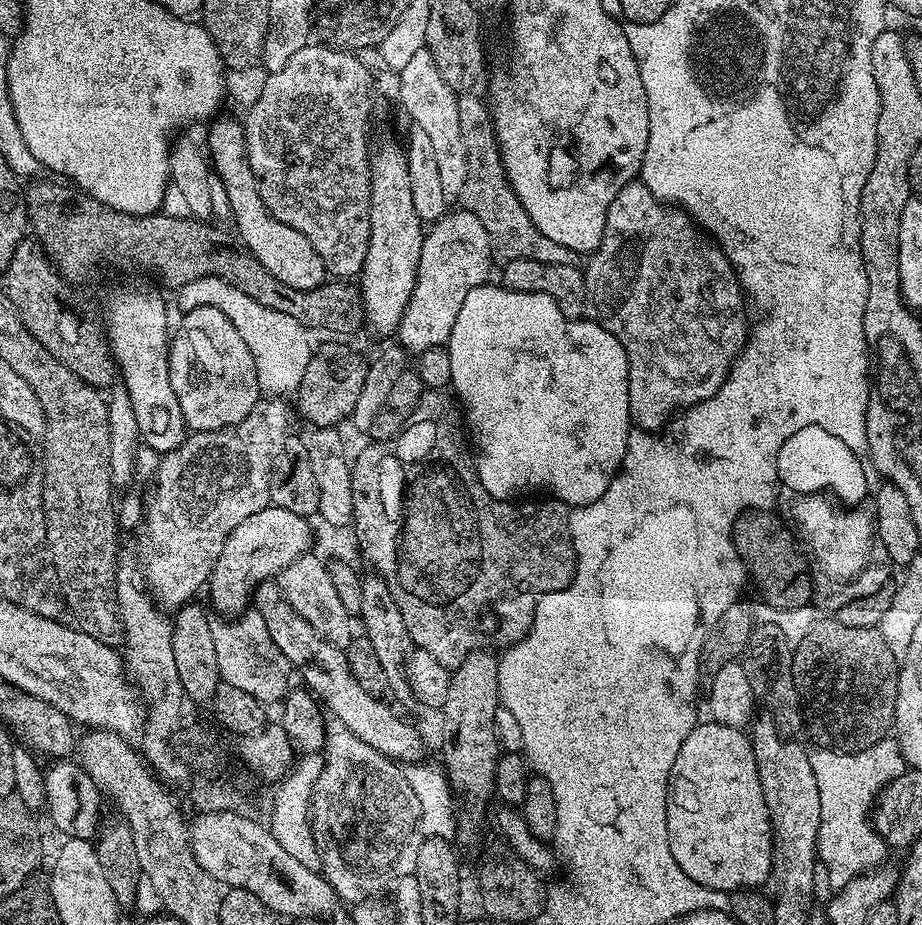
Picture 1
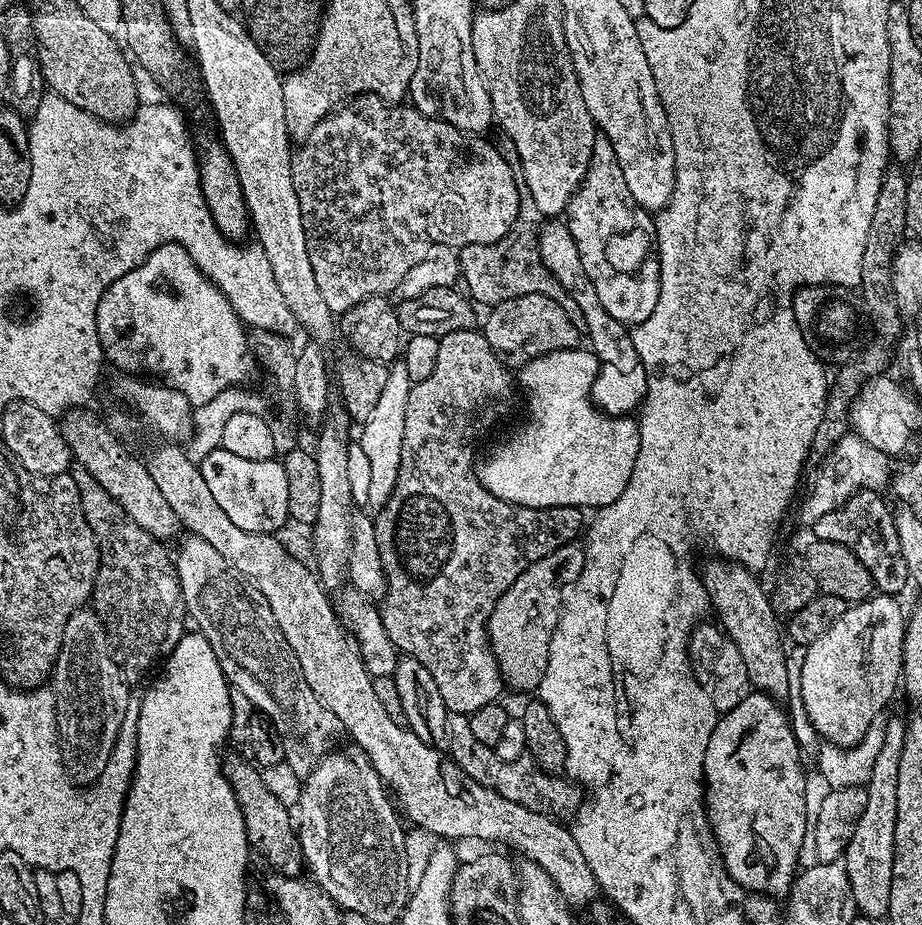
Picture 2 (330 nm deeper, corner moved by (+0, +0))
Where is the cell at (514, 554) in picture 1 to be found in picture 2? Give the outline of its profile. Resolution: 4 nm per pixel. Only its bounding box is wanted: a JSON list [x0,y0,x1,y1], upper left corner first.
[379,330,586,714]

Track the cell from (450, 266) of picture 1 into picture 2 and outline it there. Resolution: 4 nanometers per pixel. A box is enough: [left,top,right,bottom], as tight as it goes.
[358,362,413,510]

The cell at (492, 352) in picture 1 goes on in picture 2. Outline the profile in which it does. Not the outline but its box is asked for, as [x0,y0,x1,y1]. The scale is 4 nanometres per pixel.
[478,346,640,510]

